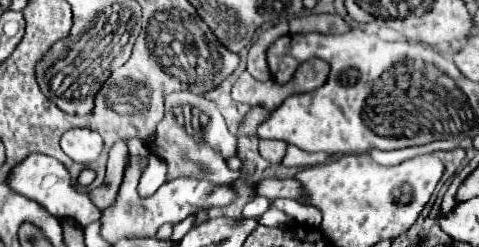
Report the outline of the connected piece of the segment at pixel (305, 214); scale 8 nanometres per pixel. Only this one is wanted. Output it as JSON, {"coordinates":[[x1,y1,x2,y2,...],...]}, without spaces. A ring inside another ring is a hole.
{"coordinates":[[283,198,271,201,271,206,281,209,283,213,287,213,289,217,293,217,295,221,299,221,303,225,309,225,315,229,321,225,321,215,319,215,319,211,315,211,315,207,307,207,293,199]]}

